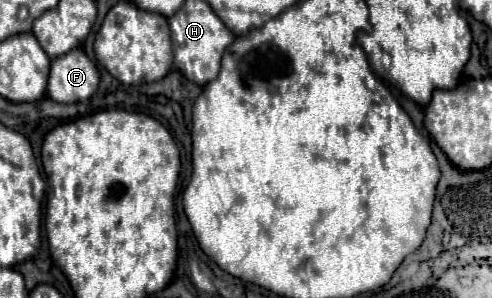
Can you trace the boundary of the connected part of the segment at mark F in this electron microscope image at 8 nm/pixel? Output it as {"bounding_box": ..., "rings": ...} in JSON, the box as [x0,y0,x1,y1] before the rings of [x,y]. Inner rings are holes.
{"bounding_box":[47,48,99,104],"rings":[[[81,48],[69,50],[65,56],[51,60],[47,96],[55,102],[71,104],[87,100],[99,86],[97,66]]]}

